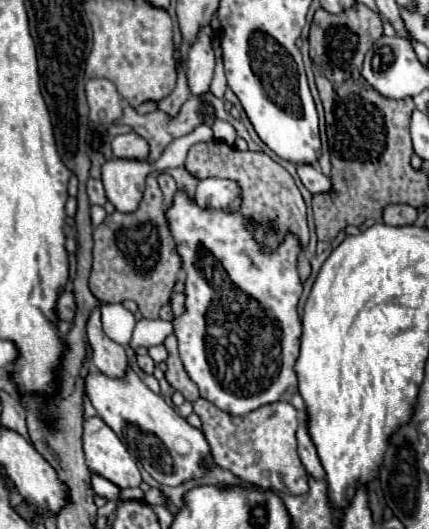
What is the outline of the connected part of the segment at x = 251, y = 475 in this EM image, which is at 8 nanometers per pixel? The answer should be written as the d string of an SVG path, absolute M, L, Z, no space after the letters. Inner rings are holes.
M199 398L193 404L193 412L203 422L203 436L211 448L211 458L217 466L231 470L241 480L259 488L273 488L281 494L305 494L307 472L297 456L295 432L299 426L297 410L289 402L265 404L245 416L229 416L213 406L209 400Z

